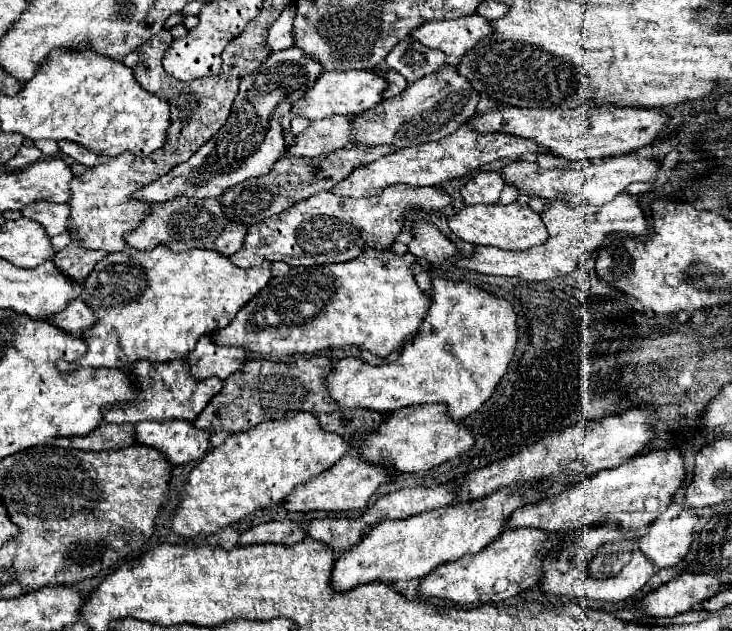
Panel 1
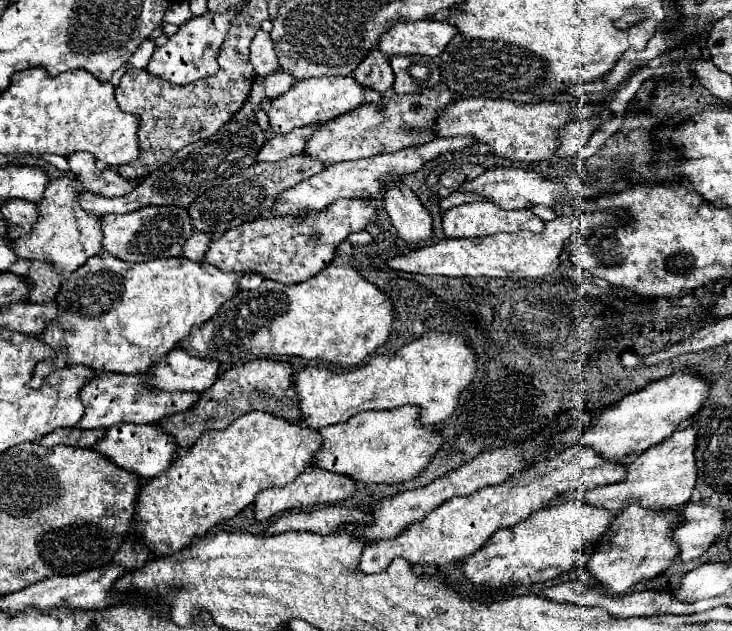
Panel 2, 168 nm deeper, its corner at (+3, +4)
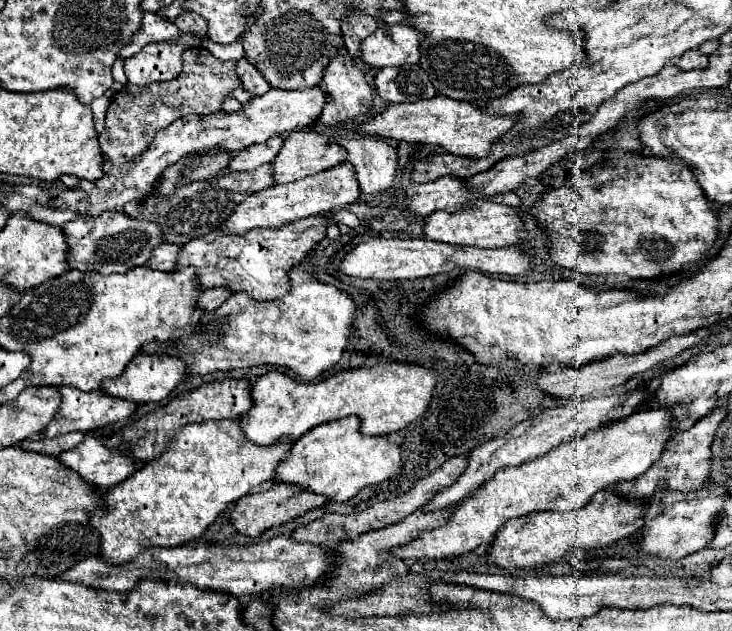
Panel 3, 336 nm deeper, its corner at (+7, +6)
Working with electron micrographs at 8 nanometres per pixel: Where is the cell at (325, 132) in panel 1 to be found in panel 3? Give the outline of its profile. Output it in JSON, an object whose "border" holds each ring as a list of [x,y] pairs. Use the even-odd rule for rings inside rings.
{"border":[[[272,137],[270,141],[262,143],[262,145],[250,145],[240,149],[236,155],[232,155],[232,161],[228,165],[228,171],[250,171],[256,169],[268,161],[272,161],[278,151],[284,145],[284,137]]]}

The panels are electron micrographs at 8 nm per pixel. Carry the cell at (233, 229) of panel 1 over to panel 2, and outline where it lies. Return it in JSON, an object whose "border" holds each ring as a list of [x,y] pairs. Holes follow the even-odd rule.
{"border":[[[194,233],[194,235],[188,239],[188,243],[184,243],[180,257],[190,259],[190,261],[202,261],[208,245],[210,245],[210,235]]]}

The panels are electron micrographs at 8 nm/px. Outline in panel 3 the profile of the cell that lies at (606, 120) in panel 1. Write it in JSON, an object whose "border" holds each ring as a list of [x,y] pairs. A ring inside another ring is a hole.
{"border":[[[436,95],[432,99],[416,101],[416,103],[394,103],[388,105],[380,115],[372,121],[356,125],[356,131],[380,137],[392,137],[402,141],[426,143],[426,145],[442,145],[446,151],[454,155],[466,157],[488,157],[492,151],[492,143],[500,141],[508,129],[516,125],[516,115],[488,115],[482,107],[470,101],[456,101],[444,95]]]}

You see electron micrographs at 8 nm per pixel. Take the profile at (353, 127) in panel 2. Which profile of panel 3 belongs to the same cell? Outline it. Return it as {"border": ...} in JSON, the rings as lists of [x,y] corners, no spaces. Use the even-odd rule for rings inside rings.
{"border":[[[318,131],[286,133],[284,147],[274,159],[276,183],[290,183],[326,171],[346,159],[346,149]]]}

